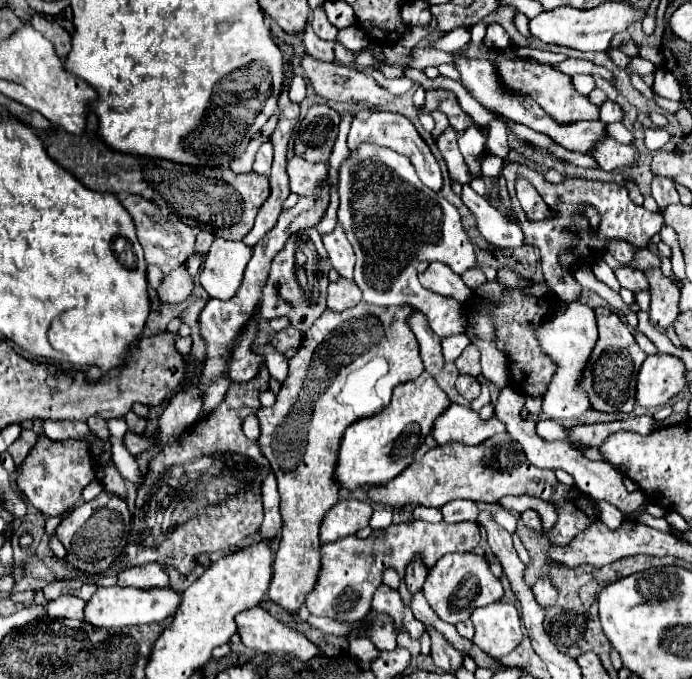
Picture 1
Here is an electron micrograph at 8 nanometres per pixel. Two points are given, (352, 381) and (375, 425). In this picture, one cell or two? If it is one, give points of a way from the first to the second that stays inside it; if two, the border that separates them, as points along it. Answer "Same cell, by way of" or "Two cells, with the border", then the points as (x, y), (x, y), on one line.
Two cells, with the border (336, 463), (340, 442), (346, 428), (356, 422), (356, 420), (379, 414), (390, 404), (394, 388), (413, 380)

